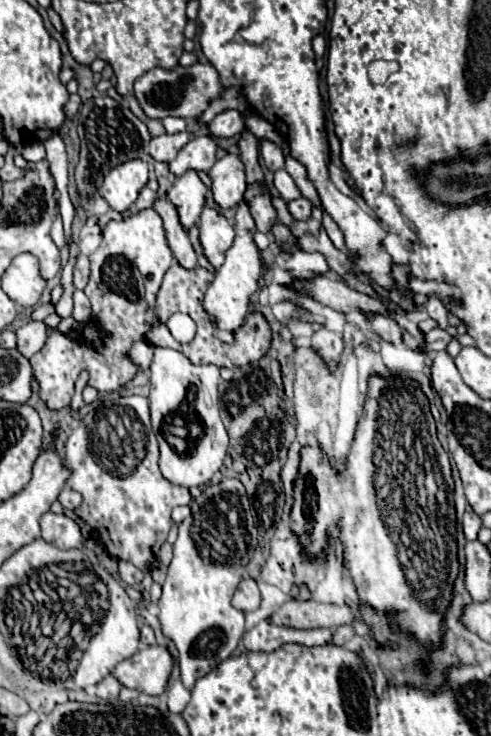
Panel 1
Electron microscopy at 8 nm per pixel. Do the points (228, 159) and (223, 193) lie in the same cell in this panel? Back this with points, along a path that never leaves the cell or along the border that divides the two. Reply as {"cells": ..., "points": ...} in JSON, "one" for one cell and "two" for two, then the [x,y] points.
{"cells":"one","points":[[228,184]]}

